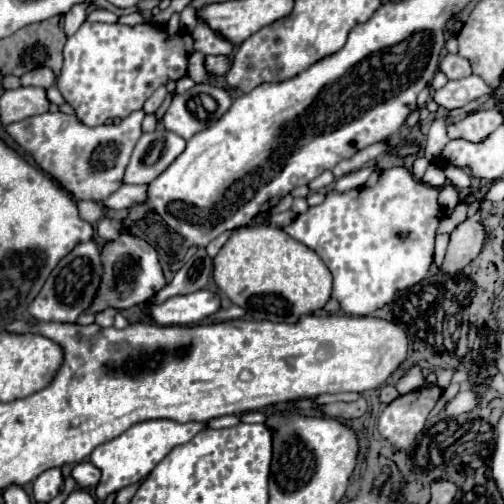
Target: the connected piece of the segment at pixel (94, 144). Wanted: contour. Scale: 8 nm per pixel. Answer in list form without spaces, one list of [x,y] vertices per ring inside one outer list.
[[[56,111],[26,117],[24,121],[8,125],[6,131],[22,149],[26,149],[36,159],[36,163],[44,171],[60,181],[60,185],[76,199],[104,201],[116,189],[120,189],[120,185],[124,185],[124,169],[128,167],[132,149],[142,135],[142,119],[144,111],[134,111],[116,123],[88,127],[76,115]]]

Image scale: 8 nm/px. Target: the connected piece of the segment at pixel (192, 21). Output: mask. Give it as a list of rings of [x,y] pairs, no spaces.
[[[187,6],[180,13],[180,32],[191,33],[197,24],[197,10],[191,6]]]

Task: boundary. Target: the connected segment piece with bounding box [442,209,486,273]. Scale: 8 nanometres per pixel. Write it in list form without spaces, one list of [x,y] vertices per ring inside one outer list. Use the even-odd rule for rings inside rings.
[[[478,209],[470,219],[466,219],[466,223],[462,223],[462,231],[468,227],[474,233],[450,233],[450,245],[442,265],[442,273],[456,273],[480,255],[486,243],[486,231],[482,225],[480,211],[482,209]]]

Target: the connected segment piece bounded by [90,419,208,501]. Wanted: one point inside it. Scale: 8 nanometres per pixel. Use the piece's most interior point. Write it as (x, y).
(125, 460)

